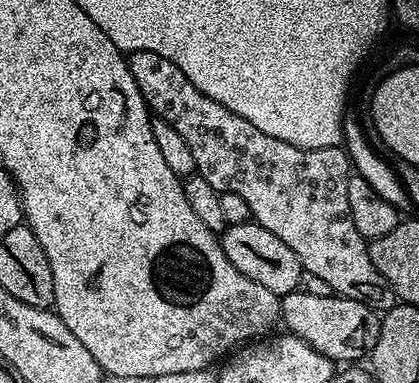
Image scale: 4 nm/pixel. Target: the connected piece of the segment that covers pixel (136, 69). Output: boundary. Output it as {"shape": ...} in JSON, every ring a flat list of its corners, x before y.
{"shape":[[154,51,131,54,127,63,149,110,157,118,172,124,185,139,194,155,198,176,206,179,206,183,210,183,210,187,217,189,220,194,233,193,246,199,252,220,266,227,266,231,274,231,274,235,278,235,278,239,282,239,282,243,286,243,286,247,298,255,301,270,323,278,337,297,349,297,377,311,387,311,397,304,396,292,370,259,368,241,358,231,358,227,354,227,348,202,350,162,343,148,299,149,282,139,274,139,274,135,266,135,266,131,258,131,258,127,242,119,242,115,234,115,234,111,222,107,222,103,202,95,202,91,198,91,198,87,194,87,194,83,182,75,173,61,162,59,162,55,154,55]]}

